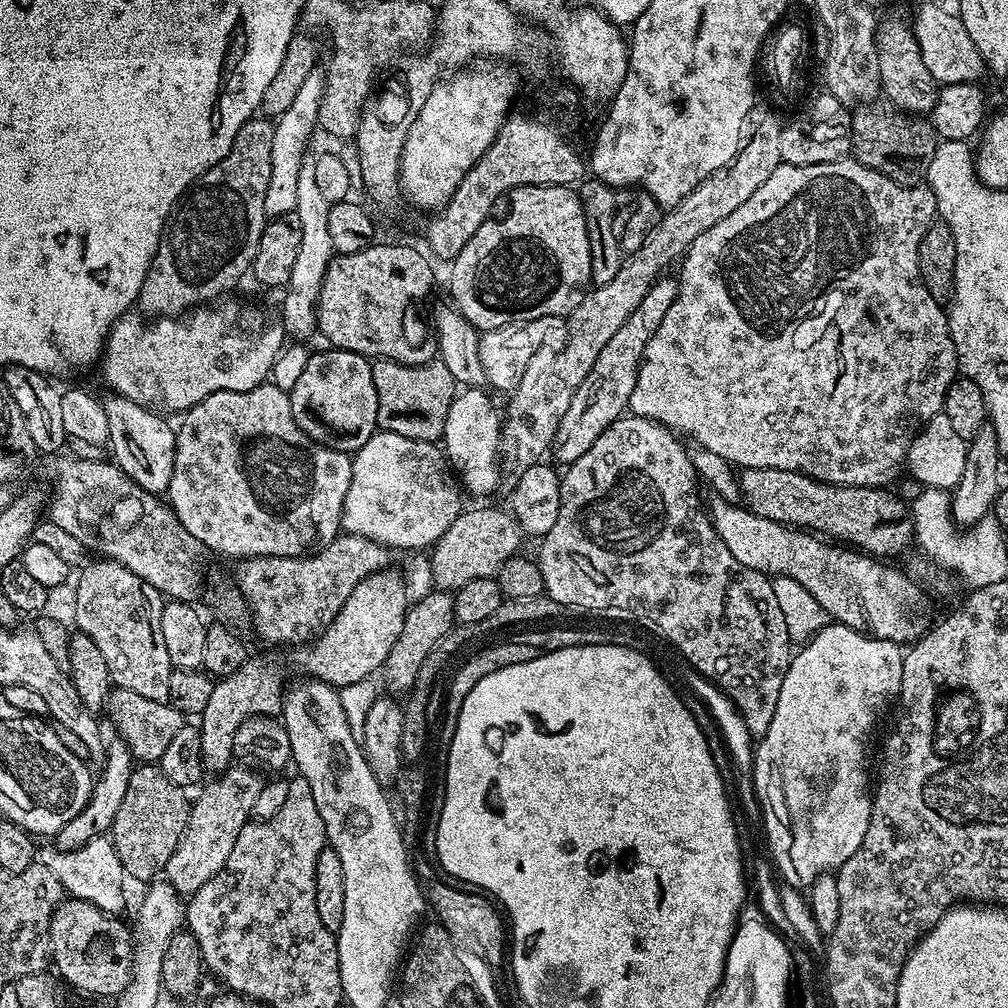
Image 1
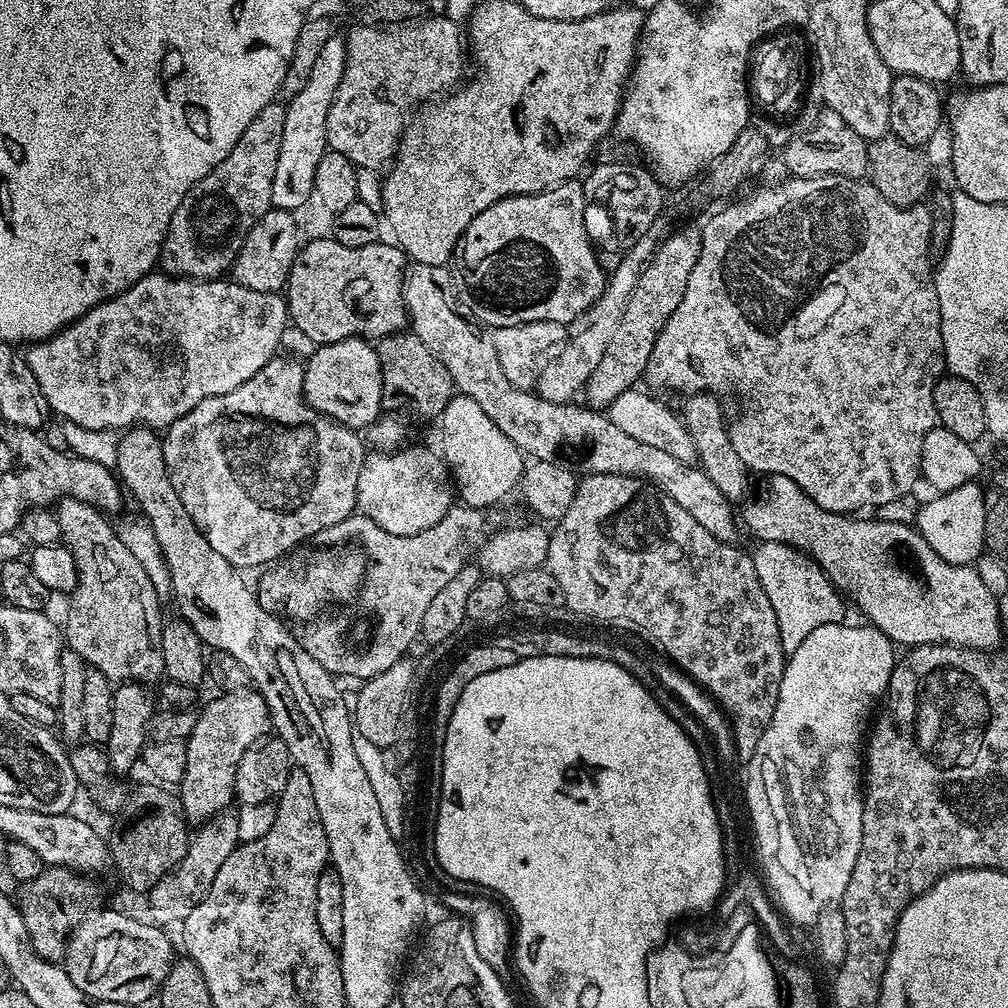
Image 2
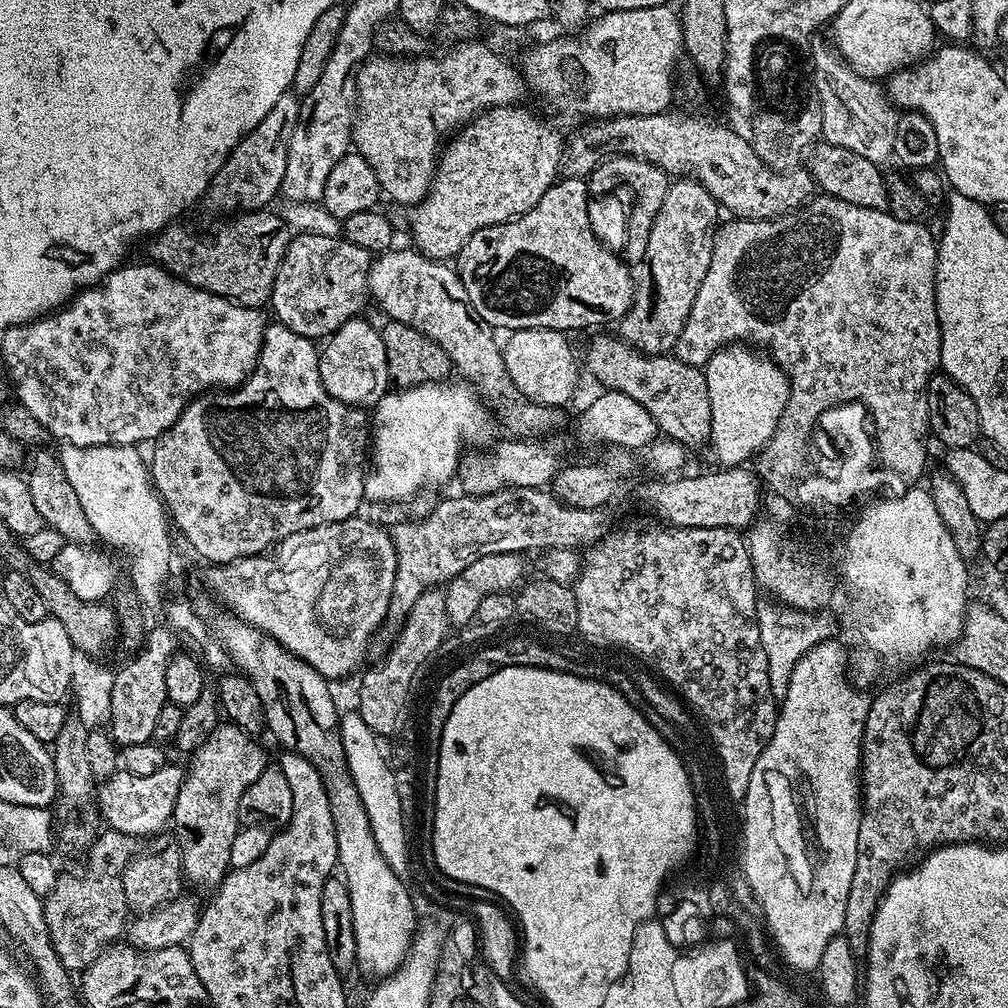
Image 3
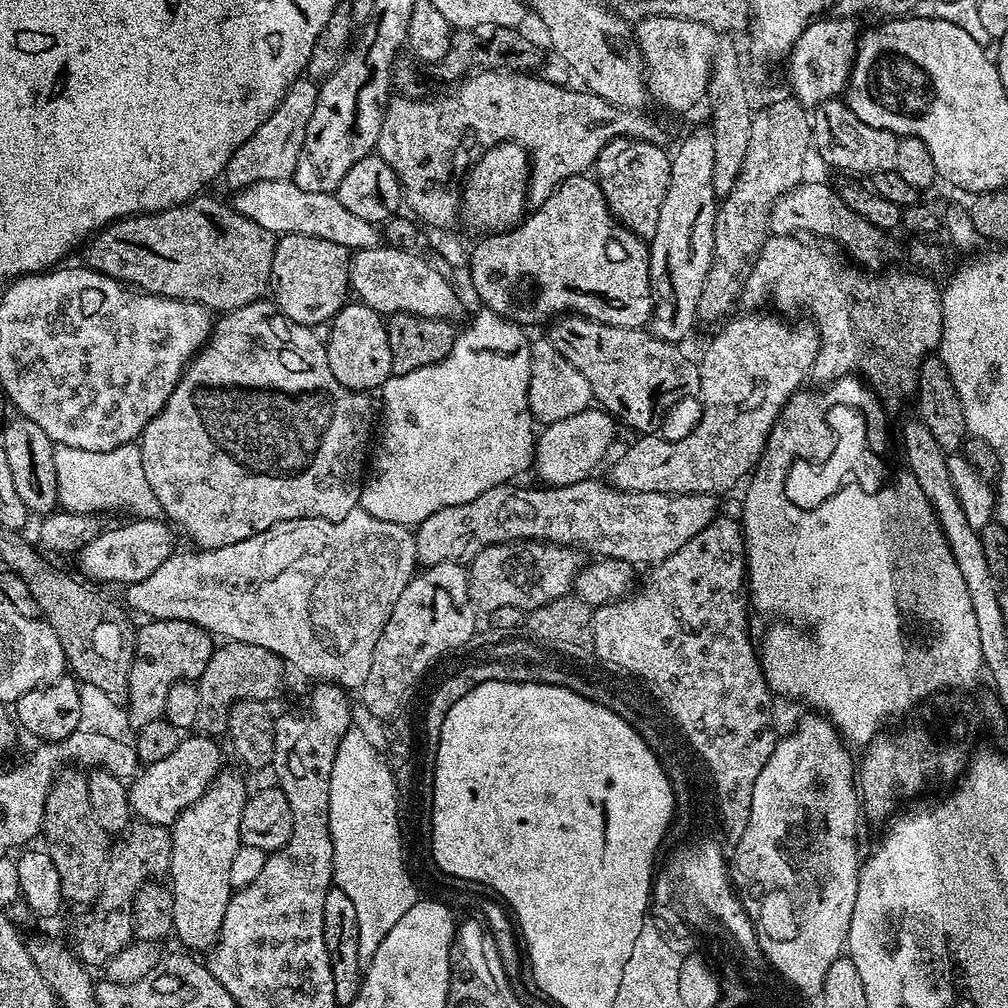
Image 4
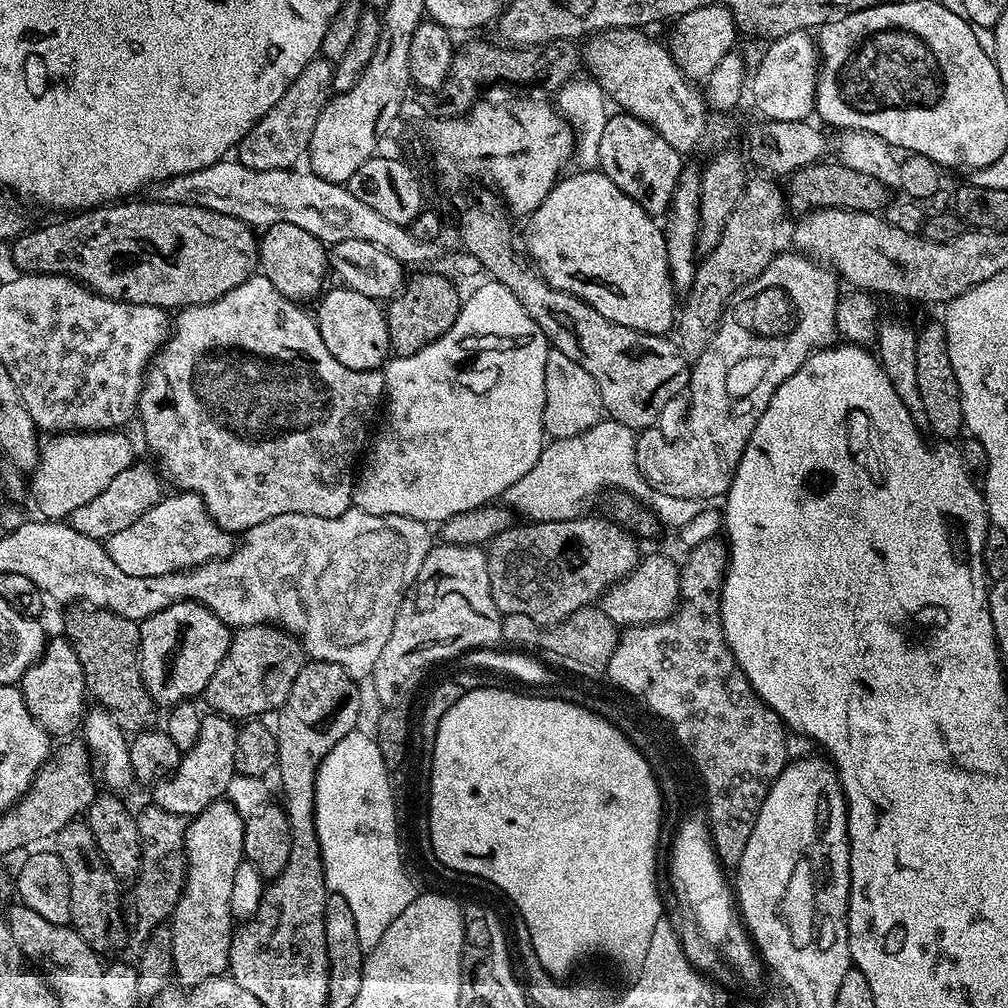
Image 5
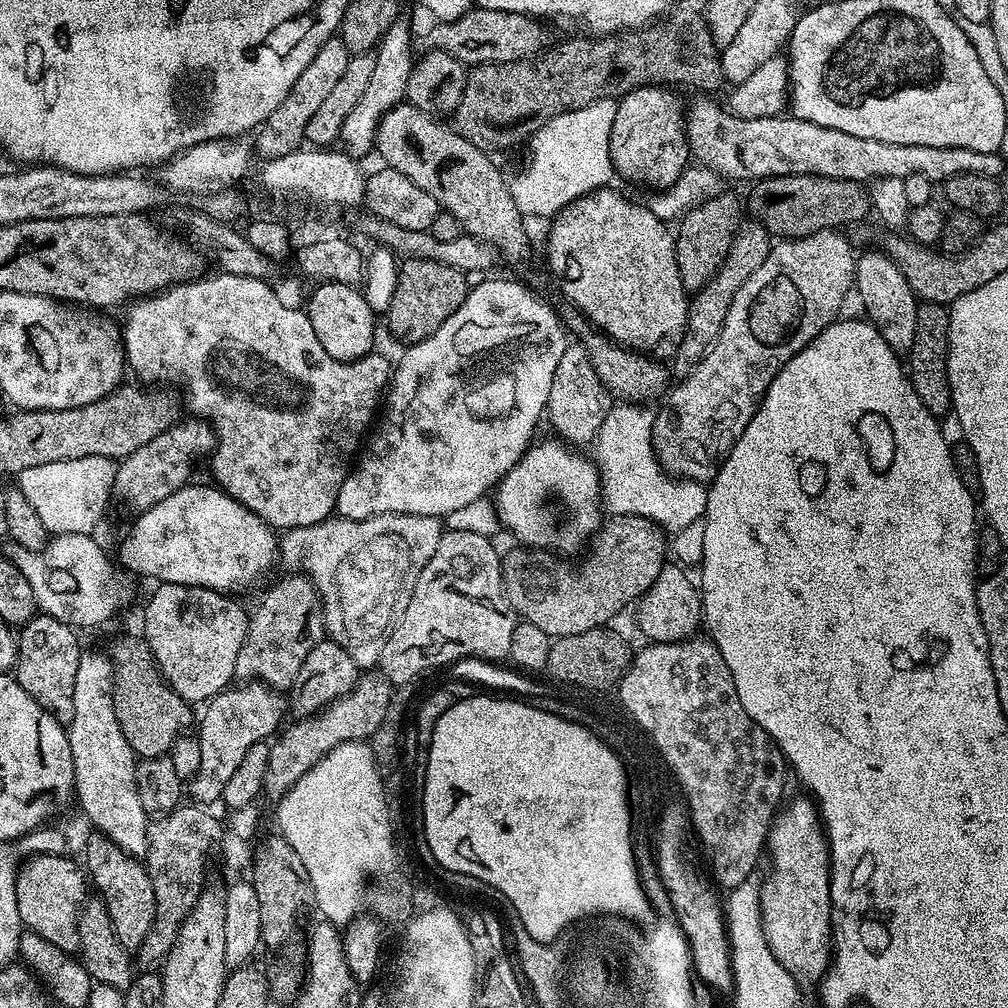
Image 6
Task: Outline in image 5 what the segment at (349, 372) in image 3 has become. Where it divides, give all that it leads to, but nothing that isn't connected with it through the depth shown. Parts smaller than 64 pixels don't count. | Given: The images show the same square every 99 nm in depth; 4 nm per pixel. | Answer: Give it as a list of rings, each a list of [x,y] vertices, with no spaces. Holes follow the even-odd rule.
[[[335,286],[319,297],[314,319],[322,334],[322,342],[326,342],[326,350],[342,362],[342,366],[350,366],[350,370],[383,369],[390,356],[388,343],[388,317],[385,309],[377,301],[366,298],[366,294],[358,294],[358,290],[350,290],[343,286]]]

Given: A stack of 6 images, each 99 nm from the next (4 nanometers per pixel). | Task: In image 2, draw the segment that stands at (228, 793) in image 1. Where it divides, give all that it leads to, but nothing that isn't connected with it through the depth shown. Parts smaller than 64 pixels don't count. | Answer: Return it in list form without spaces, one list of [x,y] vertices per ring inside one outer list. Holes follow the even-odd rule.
[[[217,814],[212,819],[203,821],[197,827],[200,829],[191,833],[188,852],[181,858],[174,874],[165,875],[150,889],[152,908],[156,911],[157,916],[155,919],[161,925],[168,926],[171,920],[183,922],[188,917],[194,905],[210,890],[210,886],[214,882],[214,874],[218,874],[222,862],[226,862],[226,858],[230,858],[236,845],[241,843],[238,838],[236,816],[228,815]]]

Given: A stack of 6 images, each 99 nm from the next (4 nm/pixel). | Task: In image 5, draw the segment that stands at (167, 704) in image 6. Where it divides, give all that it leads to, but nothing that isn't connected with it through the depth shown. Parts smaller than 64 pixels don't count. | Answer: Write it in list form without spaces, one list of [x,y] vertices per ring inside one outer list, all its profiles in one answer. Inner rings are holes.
[[[76,606],[64,620],[63,635],[82,662],[84,686],[89,697],[105,708],[126,734],[153,727],[158,705],[150,698],[140,673],[140,625],[105,608]]]

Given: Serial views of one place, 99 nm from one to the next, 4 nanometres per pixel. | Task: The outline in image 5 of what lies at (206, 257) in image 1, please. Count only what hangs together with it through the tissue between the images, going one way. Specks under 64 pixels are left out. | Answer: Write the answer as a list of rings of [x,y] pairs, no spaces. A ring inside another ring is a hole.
[[[323,58],[312,60],[305,66],[302,74],[298,74],[294,82],[290,82],[286,94],[282,94],[282,98],[278,98],[270,111],[252,127],[250,134],[240,140],[238,159],[241,164],[250,170],[295,169],[299,165],[296,163],[305,159],[310,134],[314,134],[314,122],[318,122],[318,114],[322,114],[334,95],[333,67],[333,61]]]

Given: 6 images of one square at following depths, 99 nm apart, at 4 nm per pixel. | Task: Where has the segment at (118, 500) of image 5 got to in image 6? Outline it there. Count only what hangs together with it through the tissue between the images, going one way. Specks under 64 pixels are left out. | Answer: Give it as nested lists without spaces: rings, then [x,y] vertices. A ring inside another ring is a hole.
[[[192,418],[189,421],[188,425],[180,422],[166,429],[117,463],[115,495],[124,496],[125,502],[136,508],[137,513],[162,502],[162,498],[170,498],[170,494],[189,483],[193,479],[192,463],[196,456],[207,457],[215,449],[216,432],[212,425],[203,418]]]

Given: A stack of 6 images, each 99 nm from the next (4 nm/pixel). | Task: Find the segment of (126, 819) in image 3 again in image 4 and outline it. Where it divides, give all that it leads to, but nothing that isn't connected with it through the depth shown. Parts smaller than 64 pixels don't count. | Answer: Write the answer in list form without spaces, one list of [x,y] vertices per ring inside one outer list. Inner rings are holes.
[[[188,734],[181,739],[174,754],[162,758],[162,762],[147,765],[127,789],[131,811],[139,819],[151,824],[171,826],[180,817],[182,810],[202,798],[210,782],[222,771],[220,748],[216,742],[208,735]]]

